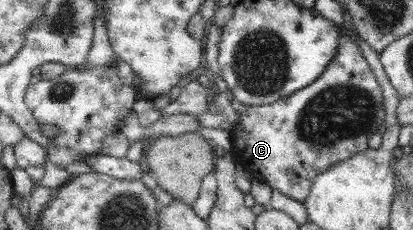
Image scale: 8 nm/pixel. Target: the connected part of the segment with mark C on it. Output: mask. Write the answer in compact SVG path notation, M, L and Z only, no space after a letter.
M344 28L338 54L312 86L304 87L303 90L275 103L246 106L246 112L244 106L237 112L237 125L231 131L231 145L240 166L247 169L253 179L267 182L271 187L301 202L305 202L312 193L316 174L369 149L369 138L377 133L377 129L381 124L385 124L388 117L384 104L384 89L359 44L344 33Z

